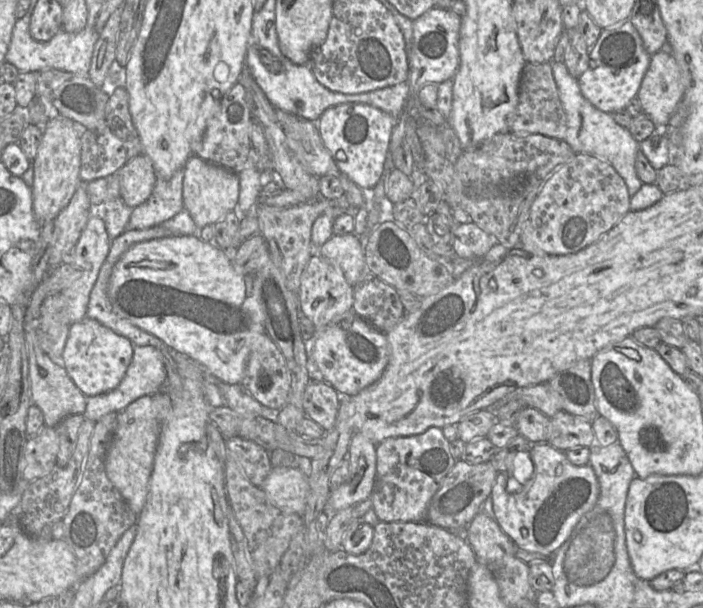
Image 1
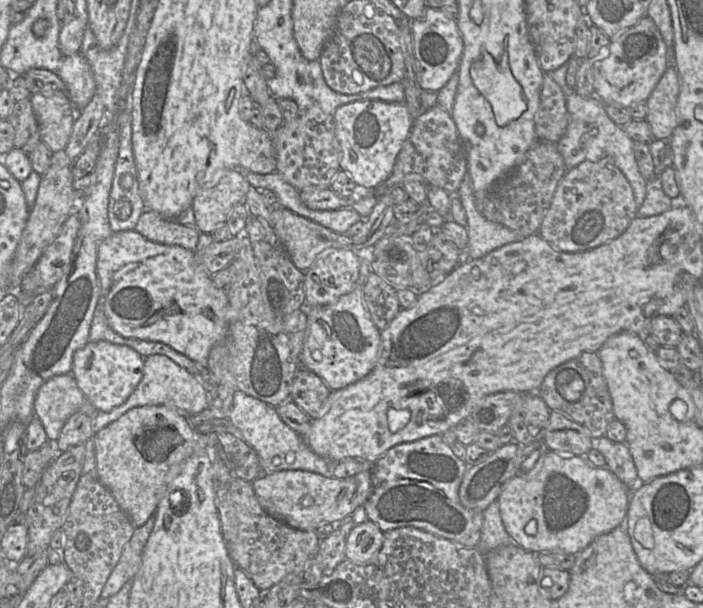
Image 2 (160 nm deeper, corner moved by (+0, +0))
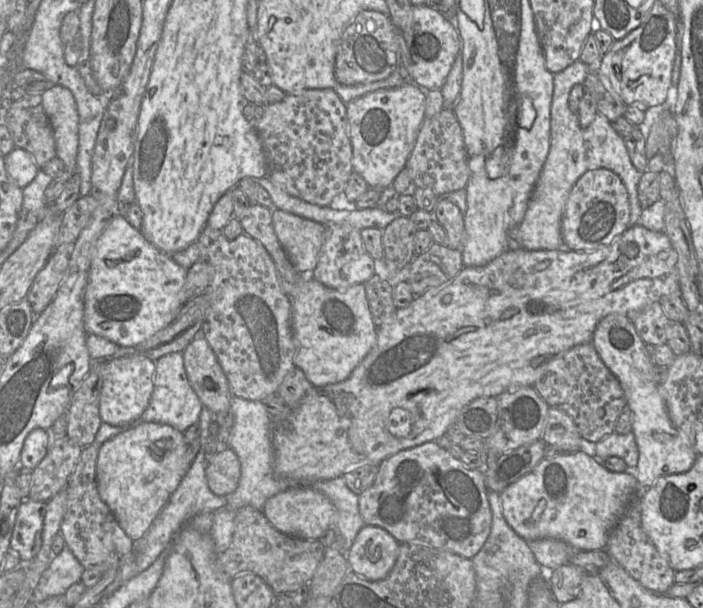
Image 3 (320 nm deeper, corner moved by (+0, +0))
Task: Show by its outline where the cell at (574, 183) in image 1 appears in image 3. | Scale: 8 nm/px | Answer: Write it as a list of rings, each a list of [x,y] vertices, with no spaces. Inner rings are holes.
[[[598,168],[585,172],[574,184],[561,220],[561,235],[566,249],[593,250],[611,243],[630,226],[628,191],[613,171]]]

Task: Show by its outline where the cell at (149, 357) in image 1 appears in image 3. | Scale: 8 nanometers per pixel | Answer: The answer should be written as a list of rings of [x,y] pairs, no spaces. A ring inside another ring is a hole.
[[[170,353],[155,361],[153,383],[154,388],[149,404],[139,418],[120,426],[111,425],[102,421],[93,442],[97,448],[117,434],[136,427],[142,422],[168,424],[183,433],[189,426],[199,422],[203,405],[188,380],[182,353]]]

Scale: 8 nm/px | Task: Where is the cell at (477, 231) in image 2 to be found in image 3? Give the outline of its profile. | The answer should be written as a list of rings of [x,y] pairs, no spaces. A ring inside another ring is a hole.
[[[577,60],[564,70],[554,74],[553,96],[550,118],[550,148],[539,178],[532,191],[525,217],[517,226],[521,235],[521,246],[527,250],[563,249],[561,220],[566,202],[577,180],[588,170],[606,168],[617,174],[624,183],[630,202],[630,226],[638,224],[641,205],[638,184],[642,172],[632,164],[623,137],[612,127],[612,123],[597,113],[591,125],[583,128],[578,115],[569,108],[569,94],[573,86],[583,84],[592,68]]]

